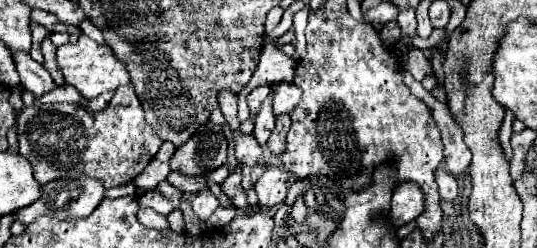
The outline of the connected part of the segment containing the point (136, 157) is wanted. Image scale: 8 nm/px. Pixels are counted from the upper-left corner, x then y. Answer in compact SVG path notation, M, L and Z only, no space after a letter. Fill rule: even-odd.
M132 85L114 89L110 103L102 111L86 111L78 103L30 105L24 107L16 119L18 127L18 153L34 167L34 179L44 185L62 177L94 177L104 189L134 181L140 171L158 153L162 139L152 133L144 121L142 105Z

